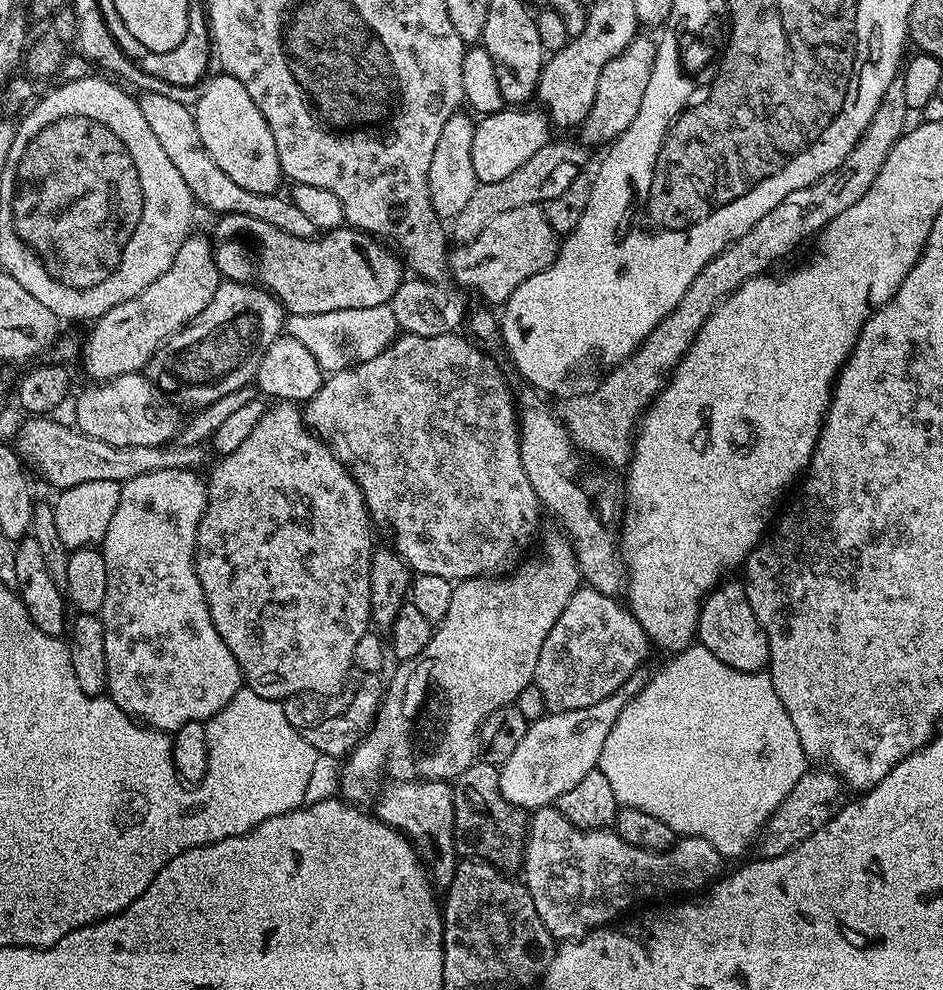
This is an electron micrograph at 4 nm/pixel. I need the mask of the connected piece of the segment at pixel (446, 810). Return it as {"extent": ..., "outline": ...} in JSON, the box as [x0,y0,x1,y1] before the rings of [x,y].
{"extent":[374,779,458,889],"outline":[[[397,779],[381,791],[374,804],[376,819],[407,836],[435,887],[447,889],[458,863],[455,846],[453,785],[443,780]]]}

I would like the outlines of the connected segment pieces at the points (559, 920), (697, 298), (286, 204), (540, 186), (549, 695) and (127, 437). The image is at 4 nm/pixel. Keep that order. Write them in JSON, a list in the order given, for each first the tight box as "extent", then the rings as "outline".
[{"extent":[522,806,722,942],"outline":[[[549,806],[535,809],[528,821],[522,882],[528,888],[530,898],[534,898],[534,910],[538,910],[538,918],[546,922],[546,930],[550,930],[557,941],[571,942],[595,928],[611,925],[615,916],[622,915],[635,904],[644,904],[647,900],[664,902],[669,898],[683,897],[680,896],[683,892],[703,893],[721,875],[720,864],[722,858],[718,850],[697,836],[677,839],[669,852],[640,850],[638,846],[630,846],[630,842],[622,842],[615,830],[589,832],[586,828],[574,826],[557,808]]]},{"extent":[558,76,910,465],"outline":[[[897,76],[887,87],[870,126],[863,132],[854,150],[834,171],[802,190],[794,190],[794,194],[786,194],[786,198],[782,198],[782,202],[778,202],[778,206],[774,206],[770,214],[765,214],[758,222],[754,222],[754,226],[746,230],[742,238],[726,246],[722,254],[715,256],[704,267],[702,274],[698,274],[698,278],[690,282],[690,290],[682,294],[682,302],[678,302],[678,306],[670,310],[670,314],[666,314],[666,318],[662,318],[658,326],[654,326],[652,333],[634,352],[609,371],[612,373],[597,388],[592,388],[581,396],[570,397],[558,408],[559,419],[568,432],[568,437],[581,453],[608,452],[610,463],[627,465],[632,459],[632,441],[640,417],[668,383],[672,370],[678,366],[678,362],[694,342],[698,330],[702,330],[706,318],[710,318],[714,309],[731,292],[738,290],[742,282],[765,275],[771,269],[768,268],[771,264],[776,264],[783,256],[790,255],[807,236],[815,237],[847,207],[854,206],[866,194],[898,137],[904,134],[908,124],[907,116],[910,116],[910,109],[906,106],[902,77]]]},{"extent":[138,91,317,240],"outline":[[[141,91],[138,99],[142,118],[146,118],[154,138],[158,138],[158,143],[162,145],[166,158],[170,158],[170,162],[174,162],[178,169],[178,174],[186,178],[186,186],[190,186],[192,199],[199,207],[201,204],[220,216],[246,214],[250,218],[259,218],[262,222],[270,222],[270,226],[278,226],[278,230],[286,230],[286,234],[294,234],[294,238],[310,240],[317,235],[314,221],[302,210],[298,210],[298,206],[294,206],[294,202],[287,195],[280,196],[281,194],[276,192],[254,194],[250,190],[242,190],[238,182],[230,182],[230,178],[226,178],[226,170],[222,170],[222,166],[218,166],[218,162],[210,158],[206,146],[202,146],[202,138],[196,125],[196,113],[191,107],[155,92]]]},{"extent":[450,139,585,245],"outline":[[[553,139],[542,150],[537,150],[525,164],[518,166],[514,174],[502,178],[502,182],[477,183],[473,196],[468,199],[466,206],[458,210],[458,214],[450,221],[450,236],[457,245],[469,244],[498,218],[498,214],[506,214],[506,210],[514,210],[518,206],[530,206],[537,203],[545,195],[544,187],[548,179],[559,170],[563,164],[580,164],[584,160],[585,145],[580,142],[567,144],[564,140]]]},{"extent":[534,586,650,712],"outline":[[[587,586],[577,588],[575,594],[566,602],[566,610],[554,622],[554,630],[546,634],[546,642],[542,642],[542,654],[538,654],[538,666],[534,683],[542,690],[542,698],[546,698],[546,706],[554,712],[566,710],[582,710],[582,706],[594,706],[594,702],[602,702],[602,698],[610,698],[641,667],[644,655],[650,649],[648,635],[642,626],[632,617],[623,603],[619,604],[616,596],[607,596]]]},{"extent":[74,372,181,446],"outline":[[[131,372],[88,387],[92,388],[76,400],[74,424],[90,438],[110,442],[110,446],[158,446],[167,445],[181,431],[181,409],[165,399],[147,375]]]}]

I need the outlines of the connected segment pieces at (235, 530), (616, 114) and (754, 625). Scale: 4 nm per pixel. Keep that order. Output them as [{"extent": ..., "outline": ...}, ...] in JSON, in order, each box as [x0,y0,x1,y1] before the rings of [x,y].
[{"extent":[196,402,374,702],"outline":[[[276,402],[265,407],[262,418],[258,418],[258,426],[254,426],[254,431],[246,437],[246,442],[242,442],[238,450],[220,456],[217,461],[212,477],[207,477],[206,480],[208,505],[202,514],[196,535],[196,577],[202,586],[202,594],[206,594],[206,606],[210,610],[214,630],[218,630],[222,642],[230,646],[230,654],[234,654],[238,662],[241,677],[246,681],[247,687],[254,690],[254,694],[262,694],[262,698],[281,702],[290,696],[301,694],[335,697],[353,671],[352,659],[358,641],[362,639],[362,634],[370,631],[372,624],[370,566],[374,551],[374,525],[368,515],[368,508],[364,505],[364,495],[356,479],[349,474],[348,467],[305,424],[303,411],[292,402]]]},{"extent":[579,34,657,145],"outline":[[[637,34],[618,54],[618,58],[610,58],[606,66],[602,66],[602,74],[598,77],[598,94],[594,98],[594,106],[590,114],[579,125],[579,139],[585,145],[604,144],[611,145],[612,141],[618,139],[624,133],[626,126],[634,122],[634,114],[638,114],[638,106],[642,106],[642,97],[646,94],[646,85],[650,82],[650,70],[654,66],[656,57],[657,41],[652,40],[644,34]]]},{"extent":[696,583,768,671],"outline":[[[721,583],[700,605],[700,617],[696,627],[699,643],[704,643],[704,652],[714,654],[714,658],[722,658],[722,662],[726,662],[726,666],[734,666],[734,670],[765,671],[768,666],[766,634],[754,610],[750,610],[743,583],[728,583]]]}]

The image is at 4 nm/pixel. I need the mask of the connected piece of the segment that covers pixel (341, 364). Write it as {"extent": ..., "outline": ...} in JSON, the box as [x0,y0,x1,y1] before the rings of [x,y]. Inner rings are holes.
{"extent":[284,304,400,374],"outline":[[[391,304],[370,306],[365,309],[327,311],[326,314],[294,315],[289,313],[285,319],[284,330],[287,335],[297,338],[298,342],[301,342],[302,346],[314,355],[320,368],[330,374],[349,367],[354,361],[368,361],[370,358],[377,357],[389,347],[392,341],[397,339],[400,332]]]}

